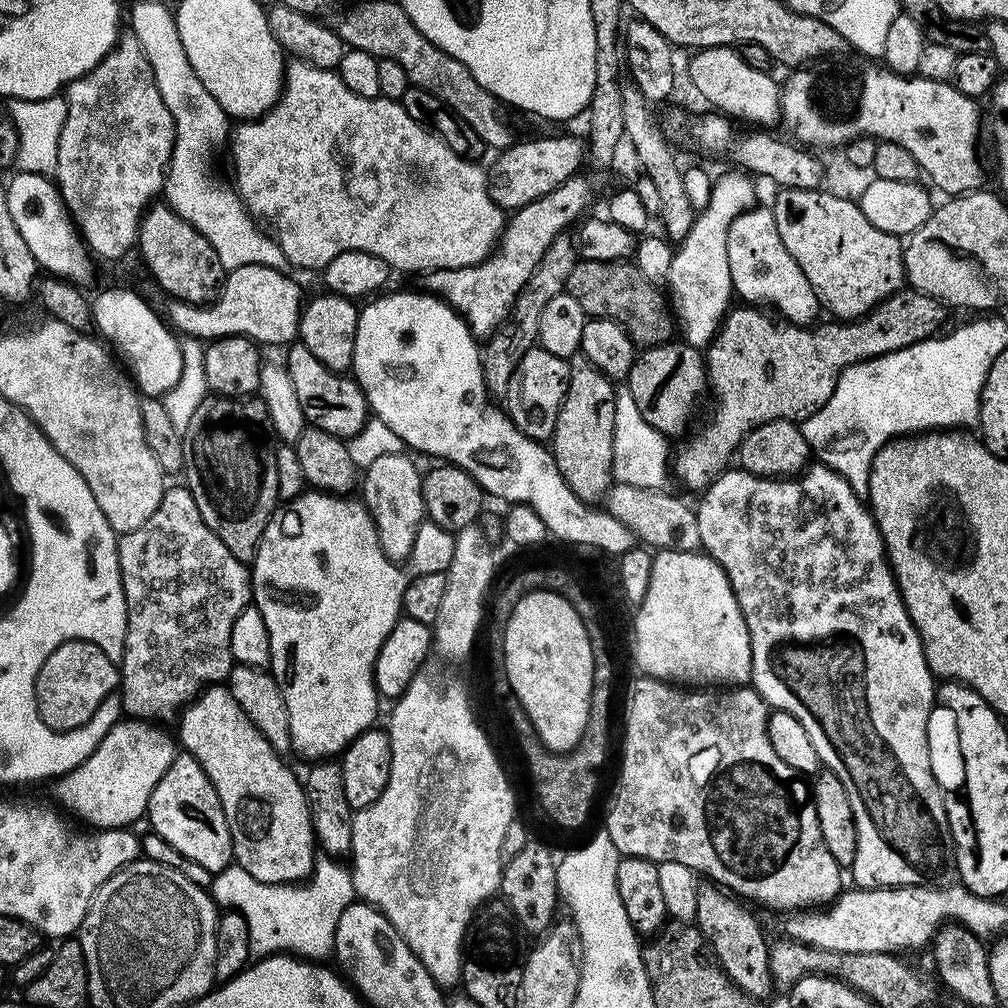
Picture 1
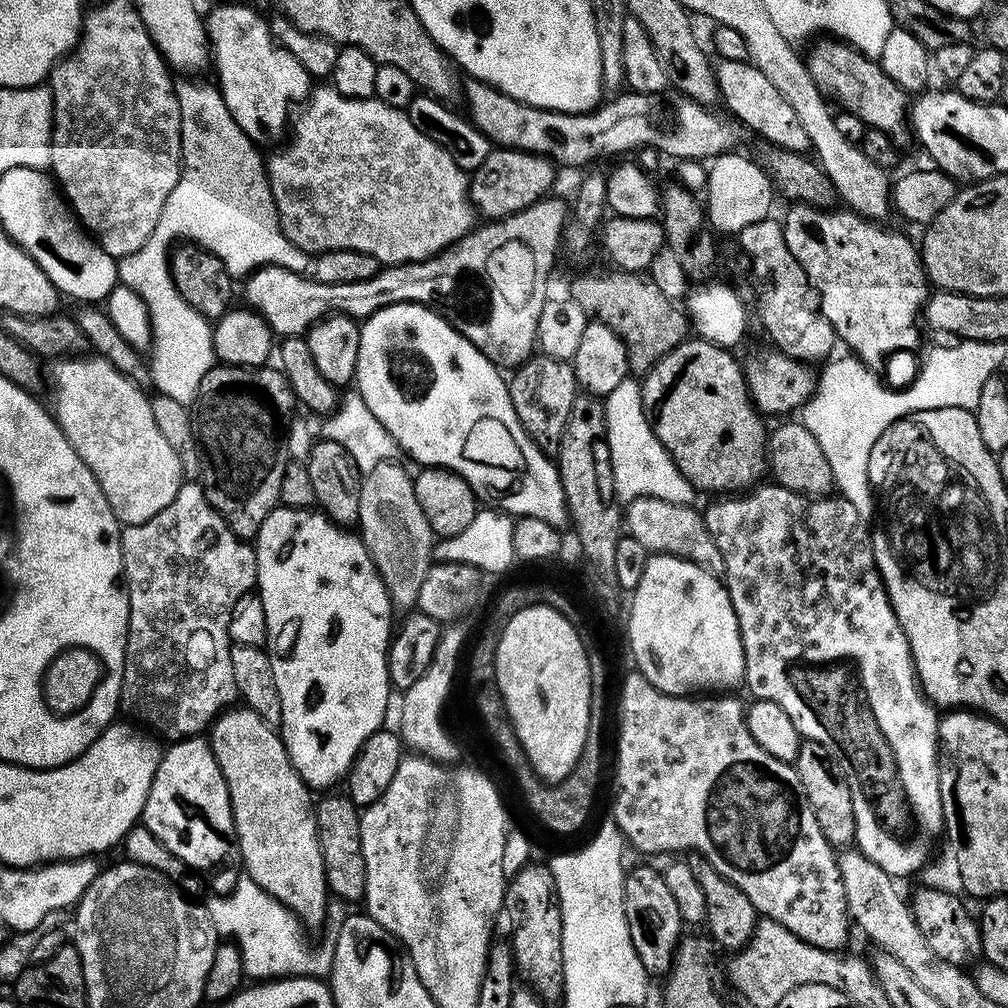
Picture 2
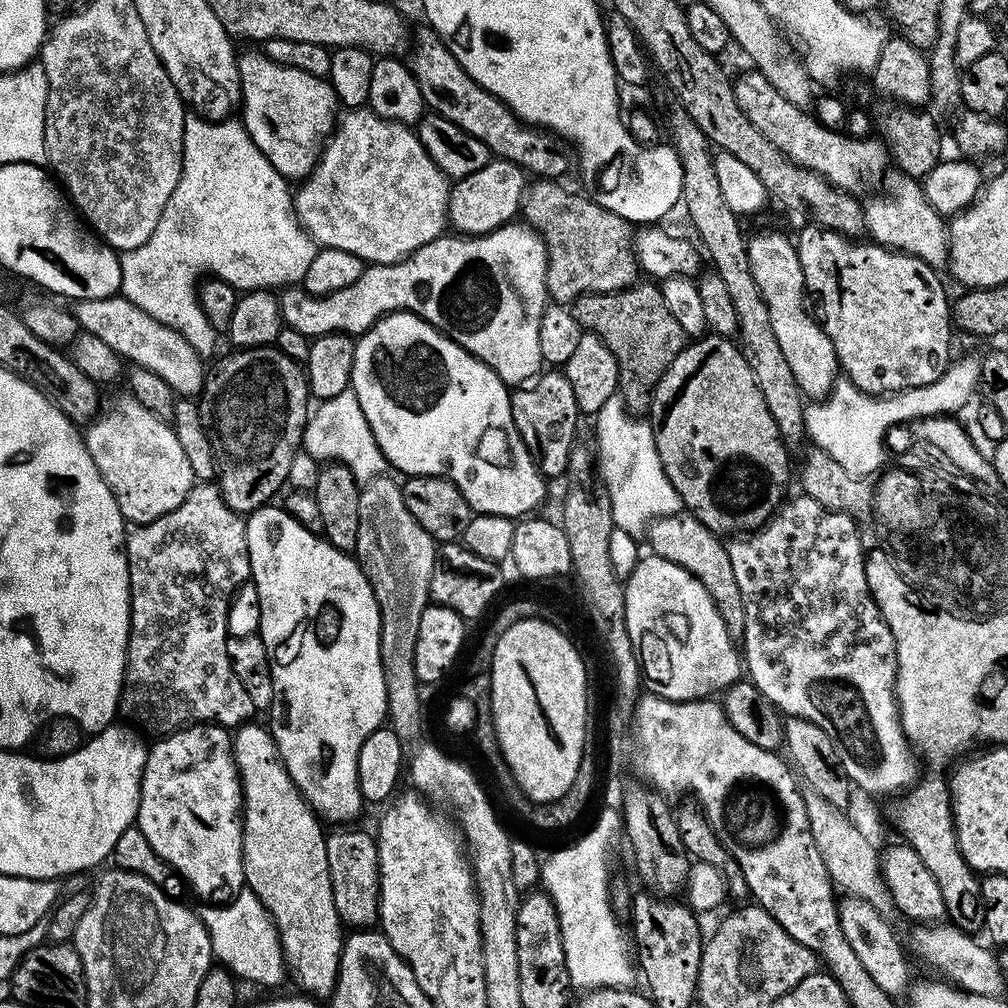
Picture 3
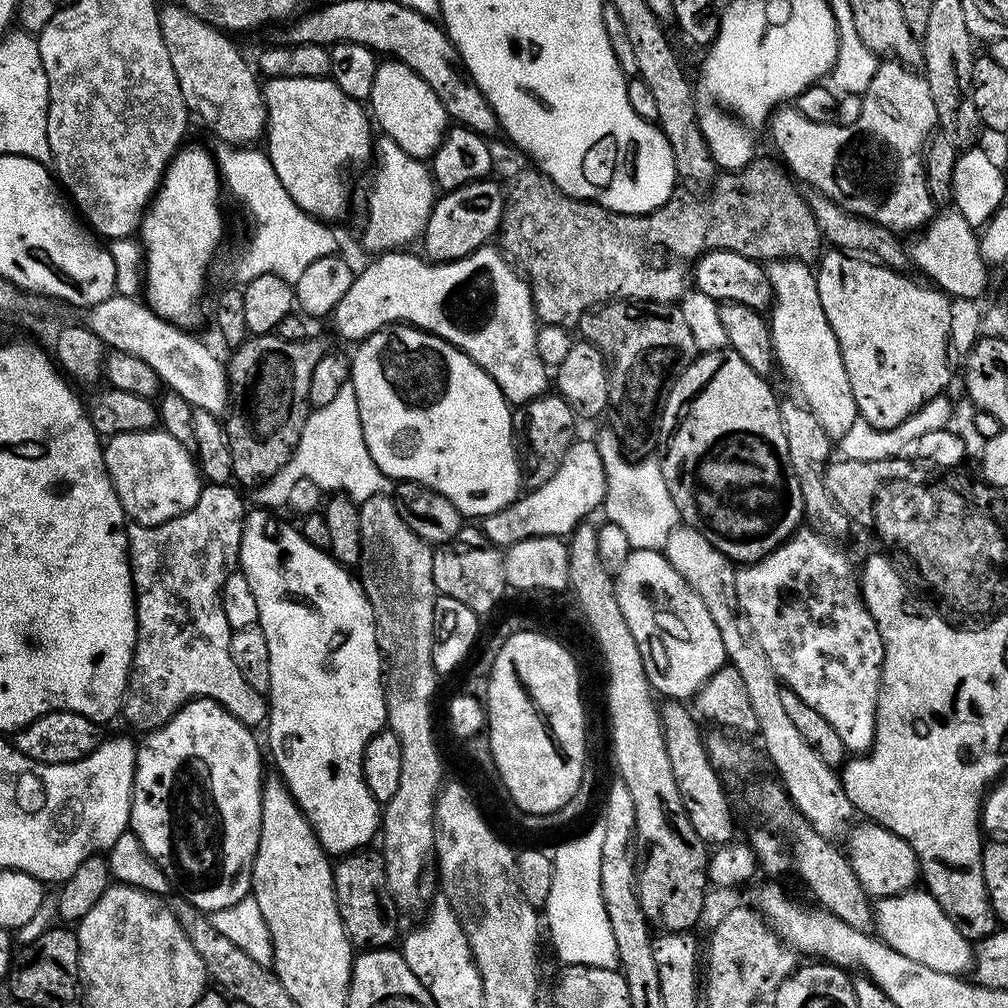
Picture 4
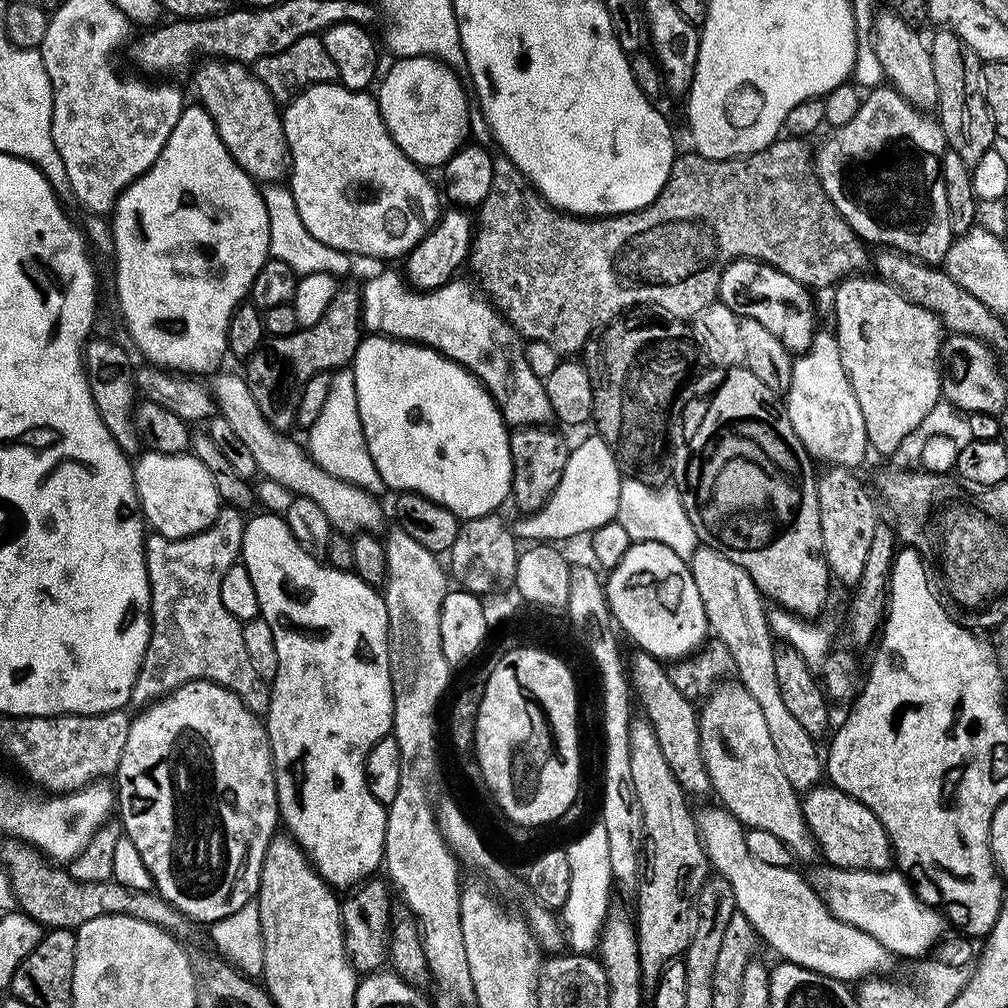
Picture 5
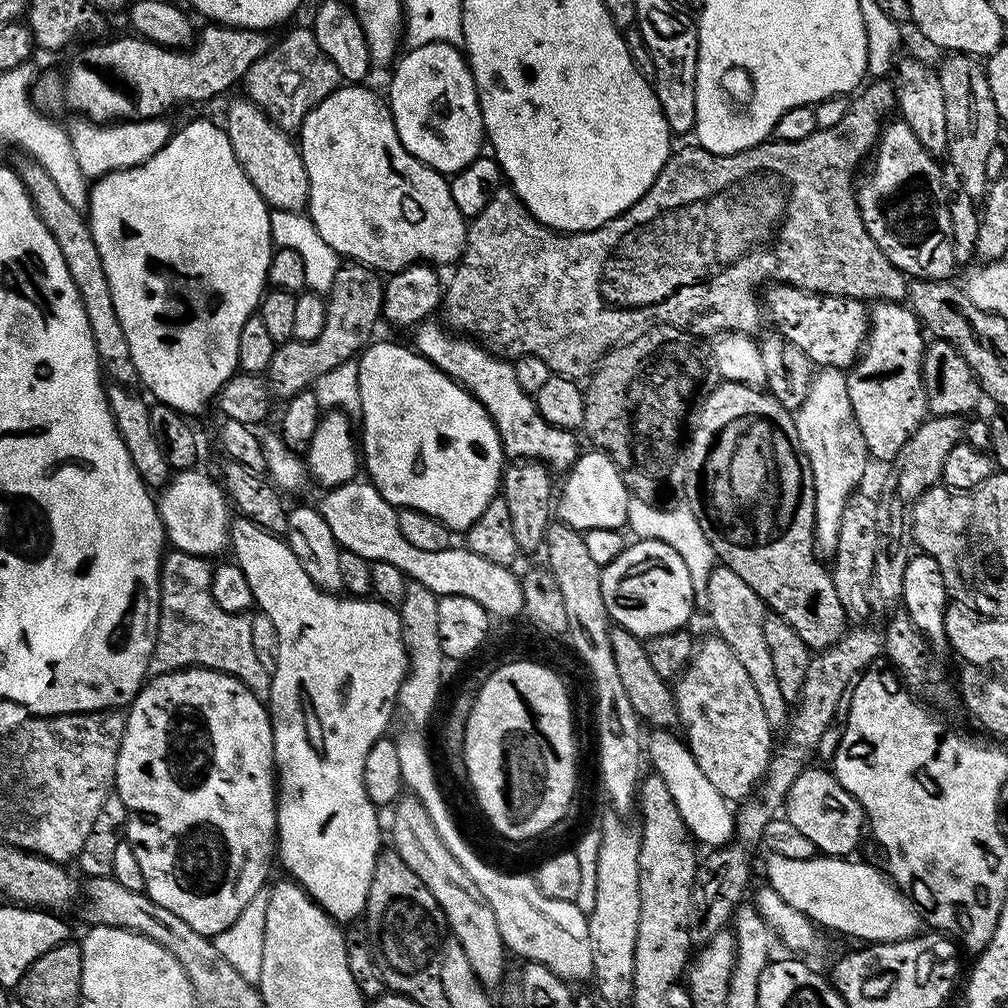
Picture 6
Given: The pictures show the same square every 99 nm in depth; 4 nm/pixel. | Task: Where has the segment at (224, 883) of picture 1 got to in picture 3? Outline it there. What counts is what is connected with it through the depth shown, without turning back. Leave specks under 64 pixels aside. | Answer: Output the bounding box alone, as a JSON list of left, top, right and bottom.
[198,890,286,988]

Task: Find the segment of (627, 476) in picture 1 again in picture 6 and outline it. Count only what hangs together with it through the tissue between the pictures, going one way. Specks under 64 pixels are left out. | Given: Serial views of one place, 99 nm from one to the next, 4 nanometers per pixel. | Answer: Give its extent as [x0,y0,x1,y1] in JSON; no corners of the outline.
[627,497,717,608]

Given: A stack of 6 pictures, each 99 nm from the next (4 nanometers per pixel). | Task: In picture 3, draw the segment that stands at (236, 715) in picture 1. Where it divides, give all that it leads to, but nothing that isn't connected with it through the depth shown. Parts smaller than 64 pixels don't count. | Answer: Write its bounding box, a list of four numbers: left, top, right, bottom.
[232,722,346,998]

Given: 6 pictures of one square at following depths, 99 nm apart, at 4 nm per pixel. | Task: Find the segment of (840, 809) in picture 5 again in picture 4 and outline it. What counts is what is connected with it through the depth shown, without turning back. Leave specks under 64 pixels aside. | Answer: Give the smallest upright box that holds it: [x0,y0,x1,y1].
[846,823,921,898]

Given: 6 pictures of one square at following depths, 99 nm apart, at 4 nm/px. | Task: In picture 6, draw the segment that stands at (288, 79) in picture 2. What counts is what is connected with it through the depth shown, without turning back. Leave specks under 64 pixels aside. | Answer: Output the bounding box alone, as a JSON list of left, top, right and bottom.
[298,84,468,273]

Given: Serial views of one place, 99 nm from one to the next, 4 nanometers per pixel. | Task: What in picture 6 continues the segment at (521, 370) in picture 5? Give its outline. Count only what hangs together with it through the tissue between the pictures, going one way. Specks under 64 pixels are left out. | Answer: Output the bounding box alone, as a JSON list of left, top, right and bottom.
[415,323,582,474]

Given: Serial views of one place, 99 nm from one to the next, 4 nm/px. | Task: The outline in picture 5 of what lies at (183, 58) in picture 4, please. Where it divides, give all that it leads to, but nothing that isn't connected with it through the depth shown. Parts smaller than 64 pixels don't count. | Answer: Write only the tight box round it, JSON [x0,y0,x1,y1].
[191,58,290,182]

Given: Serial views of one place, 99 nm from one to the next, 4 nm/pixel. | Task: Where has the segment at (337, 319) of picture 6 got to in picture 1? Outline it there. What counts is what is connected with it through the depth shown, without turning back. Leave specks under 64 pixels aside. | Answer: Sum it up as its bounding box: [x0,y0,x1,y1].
[182,394,278,565]

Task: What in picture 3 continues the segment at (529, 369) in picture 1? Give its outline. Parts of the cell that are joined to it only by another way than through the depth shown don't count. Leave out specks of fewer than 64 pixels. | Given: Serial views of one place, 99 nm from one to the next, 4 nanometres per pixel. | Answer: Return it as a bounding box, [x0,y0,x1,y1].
[511,370,582,477]

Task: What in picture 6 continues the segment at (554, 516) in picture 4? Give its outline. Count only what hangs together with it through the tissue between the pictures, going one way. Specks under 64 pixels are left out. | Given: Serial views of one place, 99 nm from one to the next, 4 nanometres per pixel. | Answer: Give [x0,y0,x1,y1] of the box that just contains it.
[556,450,632,532]

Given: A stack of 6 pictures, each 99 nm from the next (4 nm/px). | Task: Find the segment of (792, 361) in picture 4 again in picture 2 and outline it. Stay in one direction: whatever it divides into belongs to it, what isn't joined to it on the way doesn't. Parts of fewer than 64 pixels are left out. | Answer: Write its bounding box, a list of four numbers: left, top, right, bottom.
[738,219,837,362]

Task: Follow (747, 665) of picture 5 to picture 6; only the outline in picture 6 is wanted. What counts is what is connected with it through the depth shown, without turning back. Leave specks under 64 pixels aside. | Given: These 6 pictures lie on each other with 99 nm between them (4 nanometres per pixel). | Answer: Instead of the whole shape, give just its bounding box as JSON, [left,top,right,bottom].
[706,566,790,729]

